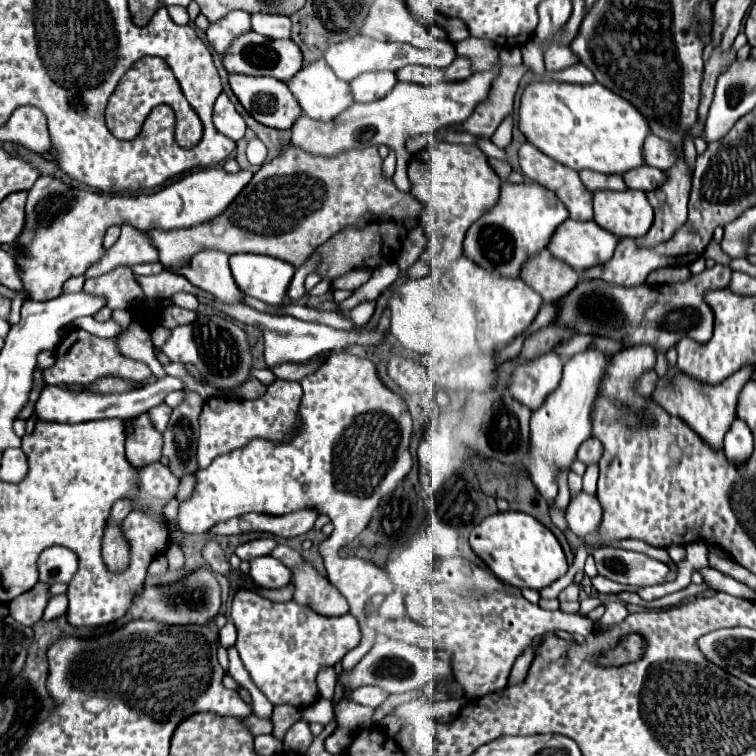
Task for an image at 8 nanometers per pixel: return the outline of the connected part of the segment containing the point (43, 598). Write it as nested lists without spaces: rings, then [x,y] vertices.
[[[36,584],[30,592],[14,598],[12,602],[8,602],[8,612],[10,616],[24,624],[24,626],[34,626],[38,620],[42,620],[44,608],[48,604],[48,594],[46,594],[48,586],[44,584]]]

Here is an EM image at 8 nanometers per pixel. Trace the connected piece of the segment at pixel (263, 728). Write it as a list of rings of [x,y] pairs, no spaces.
[[[256,715],[243,718],[243,723],[246,725],[254,736],[261,734],[270,734],[273,730],[272,721],[268,719],[258,718]]]

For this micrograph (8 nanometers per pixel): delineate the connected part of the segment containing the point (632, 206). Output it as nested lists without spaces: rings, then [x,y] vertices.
[[[594,192],[594,222],[618,238],[638,238],[652,226],[654,212],[644,192]]]

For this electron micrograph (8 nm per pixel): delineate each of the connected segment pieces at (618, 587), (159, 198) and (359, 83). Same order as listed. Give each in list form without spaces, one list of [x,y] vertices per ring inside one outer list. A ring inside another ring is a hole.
[[[597,575],[591,579],[591,584],[594,588],[604,594],[617,594],[622,591],[629,591],[629,592],[638,592],[639,588],[634,588],[633,586],[622,585],[616,582],[613,582],[607,579],[604,576]]]
[[[204,168],[190,172],[152,194],[112,196],[74,190],[52,176],[42,176],[28,190],[26,228],[20,236],[20,244],[26,246],[28,256],[16,260],[22,270],[22,284],[30,292],[32,300],[56,298],[68,278],[82,276],[88,266],[96,264],[96,260],[104,256],[103,238],[112,224],[130,222],[140,230],[192,228],[192,224],[204,224],[220,216],[220,212],[232,204],[250,180],[250,170],[228,174],[222,168]]]
[[[366,72],[350,82],[356,102],[374,102],[384,98],[396,84],[394,72]]]

